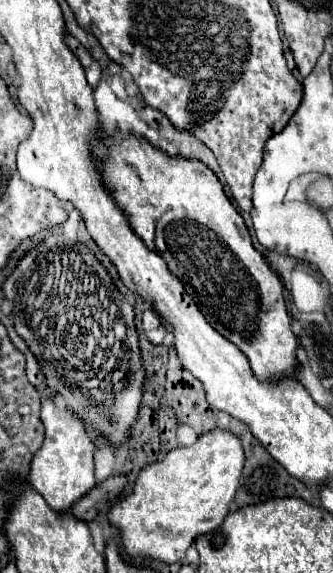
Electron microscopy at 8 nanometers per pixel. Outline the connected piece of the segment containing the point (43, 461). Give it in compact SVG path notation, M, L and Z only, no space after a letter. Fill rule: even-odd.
M45 395L41 397L41 421L45 425L45 441L31 461L29 483L53 511L67 511L73 503L77 503L95 487L93 475L95 443L91 441L83 421L67 407L57 405L53 397Z

